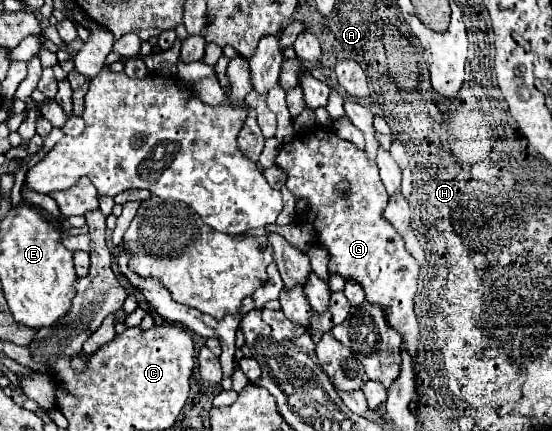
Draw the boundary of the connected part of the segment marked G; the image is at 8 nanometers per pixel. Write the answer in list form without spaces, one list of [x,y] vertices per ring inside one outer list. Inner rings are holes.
[[[314,126],[308,134],[300,134],[280,146],[276,166],[288,174],[286,188],[296,200],[308,200],[300,218],[316,232],[316,244],[328,250],[330,274],[340,274],[344,280],[364,288],[366,300],[384,310],[386,322],[402,336],[412,366],[416,366],[420,344],[420,324],[414,314],[418,262],[406,252],[402,238],[384,218],[388,194],[376,162],[368,160],[364,150],[358,150],[352,142],[342,140],[332,128]],[[340,182],[348,184],[346,194],[338,192]]]

